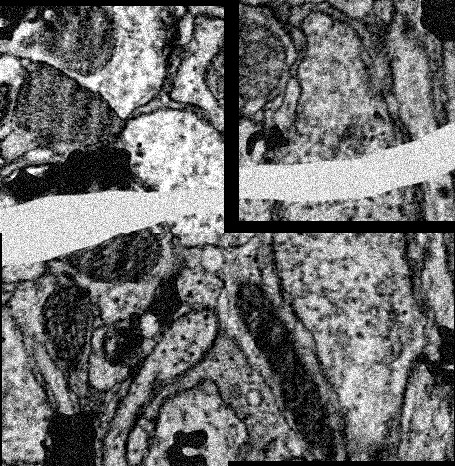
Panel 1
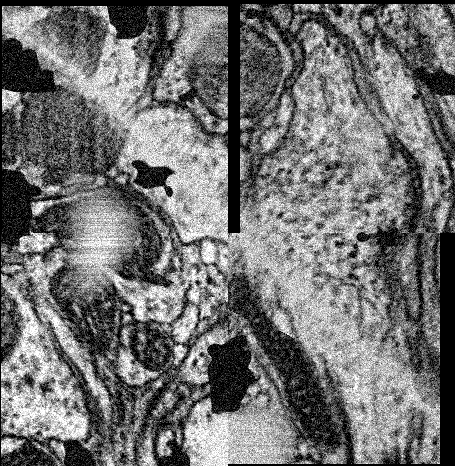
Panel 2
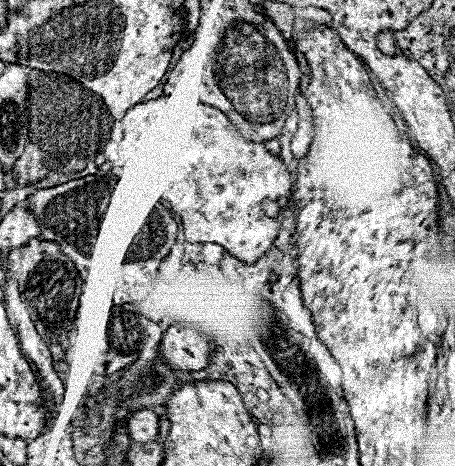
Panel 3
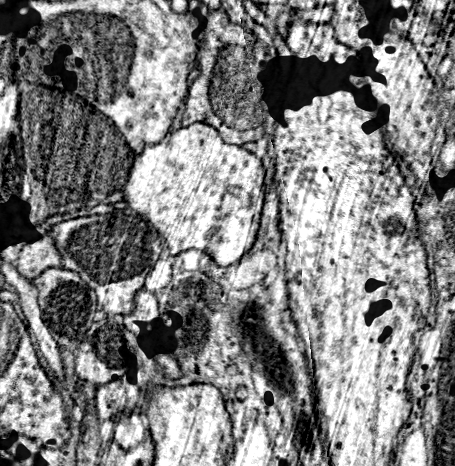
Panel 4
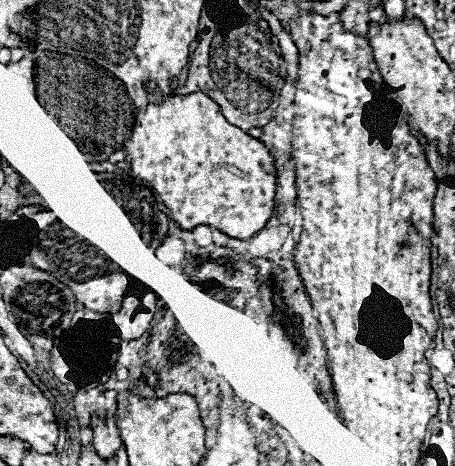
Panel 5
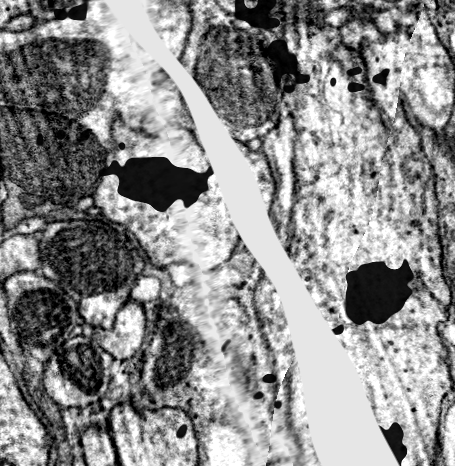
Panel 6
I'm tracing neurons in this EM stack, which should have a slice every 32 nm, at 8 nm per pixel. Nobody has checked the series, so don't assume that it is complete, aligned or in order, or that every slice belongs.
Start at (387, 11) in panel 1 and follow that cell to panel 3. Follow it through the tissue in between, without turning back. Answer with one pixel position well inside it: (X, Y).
(387, 45)

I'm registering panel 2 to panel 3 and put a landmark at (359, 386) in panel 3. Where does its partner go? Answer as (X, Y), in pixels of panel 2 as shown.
(345, 375)

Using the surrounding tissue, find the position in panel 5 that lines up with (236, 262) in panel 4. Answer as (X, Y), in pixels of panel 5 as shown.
(254, 235)

